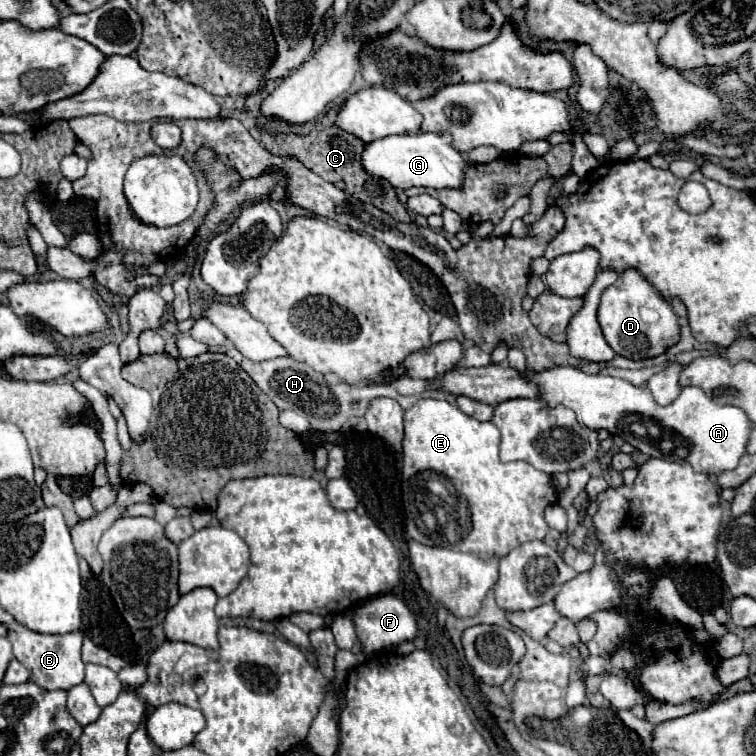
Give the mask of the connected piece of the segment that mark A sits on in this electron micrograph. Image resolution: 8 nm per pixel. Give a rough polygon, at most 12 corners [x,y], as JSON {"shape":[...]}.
{"shape":[[571,366],[529,372],[549,406],[651,458],[733,470],[747,414],[683,388],[655,406],[647,384]]}

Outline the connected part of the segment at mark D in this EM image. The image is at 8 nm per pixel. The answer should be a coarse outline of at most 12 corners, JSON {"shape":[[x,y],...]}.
{"shape":[[635,268],[603,290],[597,318],[625,358],[679,340],[671,304]]}

